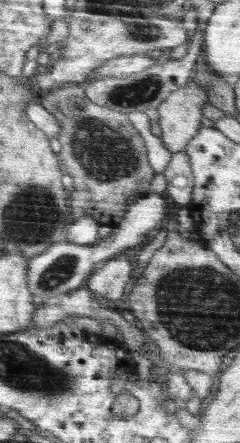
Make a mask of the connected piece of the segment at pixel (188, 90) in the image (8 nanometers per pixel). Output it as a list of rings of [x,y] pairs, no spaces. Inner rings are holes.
[[[191,77],[157,108],[162,133],[159,139],[170,153],[184,151],[185,145],[195,137],[201,127],[205,103],[208,103],[208,92]]]

